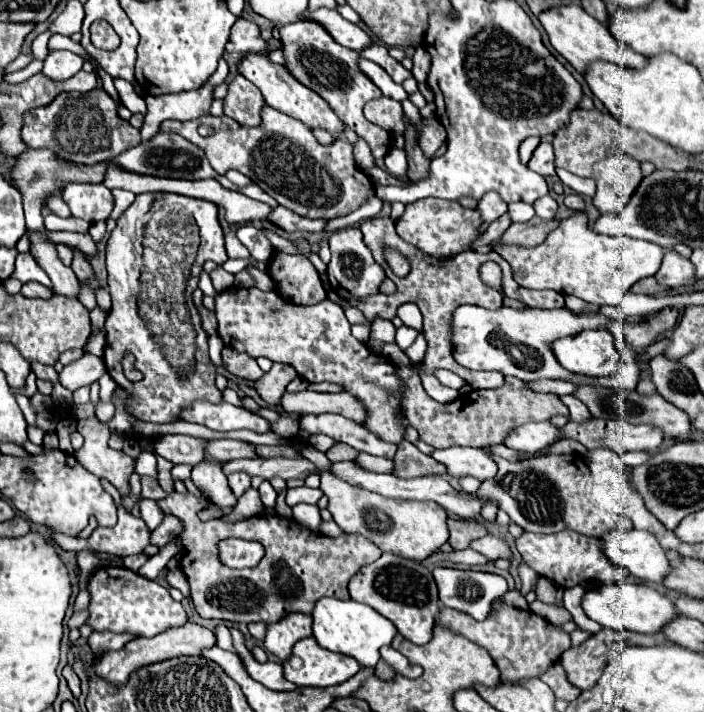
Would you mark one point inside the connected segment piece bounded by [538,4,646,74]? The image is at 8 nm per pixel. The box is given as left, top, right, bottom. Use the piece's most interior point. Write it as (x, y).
(578, 37)

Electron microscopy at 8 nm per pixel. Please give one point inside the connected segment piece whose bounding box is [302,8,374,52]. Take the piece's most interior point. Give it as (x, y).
(351, 35)

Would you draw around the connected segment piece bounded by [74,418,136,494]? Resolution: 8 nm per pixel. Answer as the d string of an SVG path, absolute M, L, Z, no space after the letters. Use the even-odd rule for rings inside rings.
M98 418L78 420L78 432L84 436L84 446L74 454L76 460L100 478L110 480L122 494L128 492L128 476L134 472L134 460L122 450L108 446L110 430Z

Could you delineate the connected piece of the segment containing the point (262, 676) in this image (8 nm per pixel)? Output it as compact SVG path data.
M230 628L230 634L232 634L232 642L234 642L234 648L238 652L238 656L242 658L248 674L262 682L266 688L270 690L278 690L278 692L288 692L288 690L296 690L298 686L284 680L284 668L282 664L278 662L266 662L266 664L260 664L254 660L254 656L250 654L250 650L246 648L246 642L244 642L244 634L238 630L238 628Z

